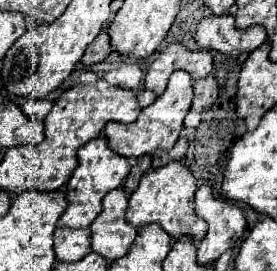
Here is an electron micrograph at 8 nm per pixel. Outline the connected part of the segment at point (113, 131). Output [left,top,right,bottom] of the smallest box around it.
[104,70,194,158]

